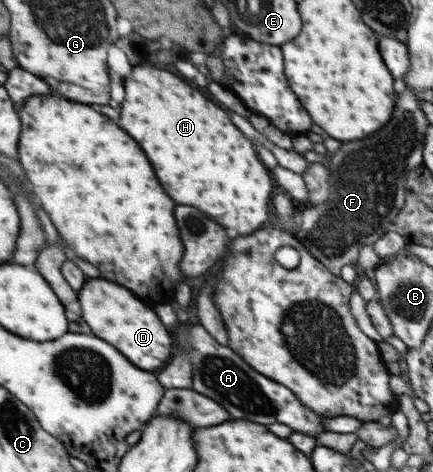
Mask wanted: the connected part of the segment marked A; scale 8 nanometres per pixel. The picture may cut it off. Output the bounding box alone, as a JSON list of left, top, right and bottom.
[178,326,329,436]

